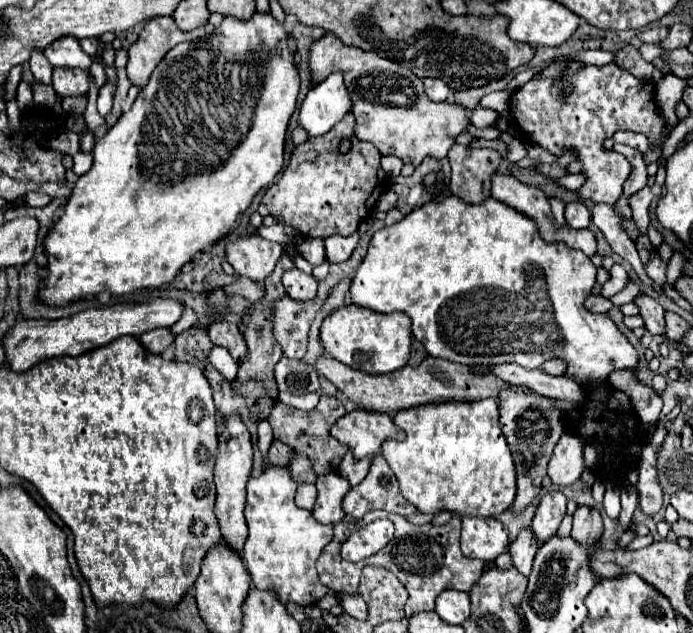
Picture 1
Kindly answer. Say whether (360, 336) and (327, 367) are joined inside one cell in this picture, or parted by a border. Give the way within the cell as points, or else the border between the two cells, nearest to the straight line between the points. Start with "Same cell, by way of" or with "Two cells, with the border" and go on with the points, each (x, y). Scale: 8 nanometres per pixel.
Two cells, with the border (325, 355), (339, 360), (342, 364), (350, 366), (350, 368), (355, 368), (371, 375), (389, 374), (408, 365)

